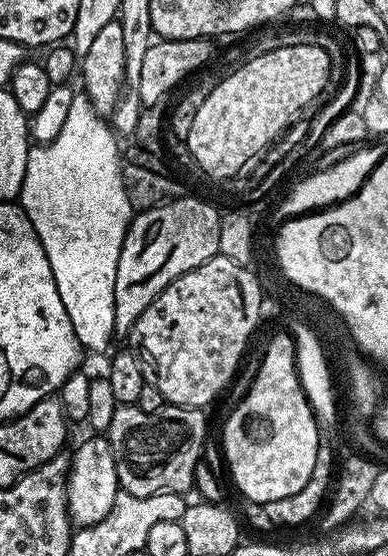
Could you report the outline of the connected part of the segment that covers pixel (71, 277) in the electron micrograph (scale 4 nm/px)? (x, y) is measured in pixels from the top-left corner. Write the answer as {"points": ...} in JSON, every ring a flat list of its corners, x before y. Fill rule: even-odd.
{"points":[[76,93,58,137,29,150,26,177,18,196,18,206,34,225,34,233,38,233,42,249,46,249,46,261,50,261,50,269,58,285,58,297,62,297,62,305,66,305,66,313,70,313,70,321,85,352,106,350,116,335,114,281,118,277,119,248,128,218,128,202,120,186,119,174,124,163,116,142,118,139,109,120,96,111,92,98]]}

